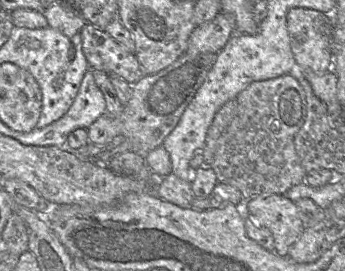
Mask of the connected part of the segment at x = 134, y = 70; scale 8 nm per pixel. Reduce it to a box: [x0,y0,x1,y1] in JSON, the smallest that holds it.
[79,23,145,84]

